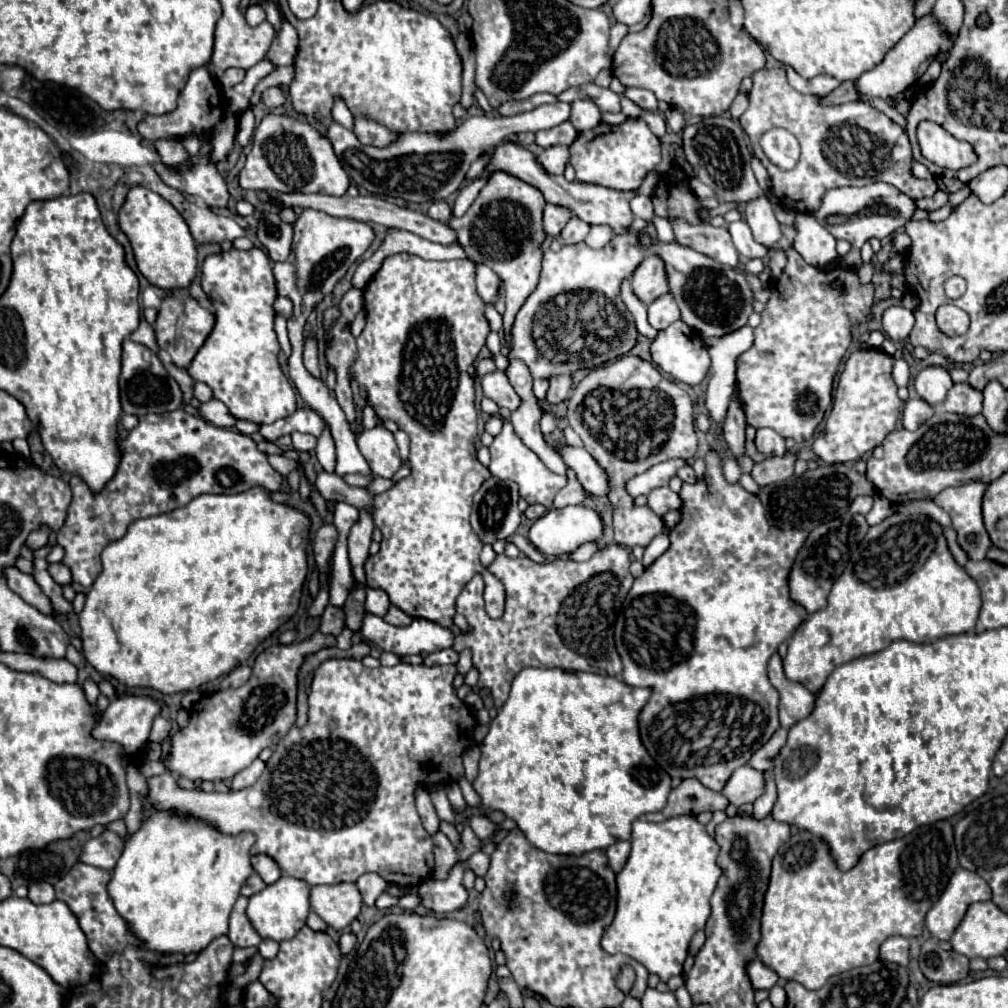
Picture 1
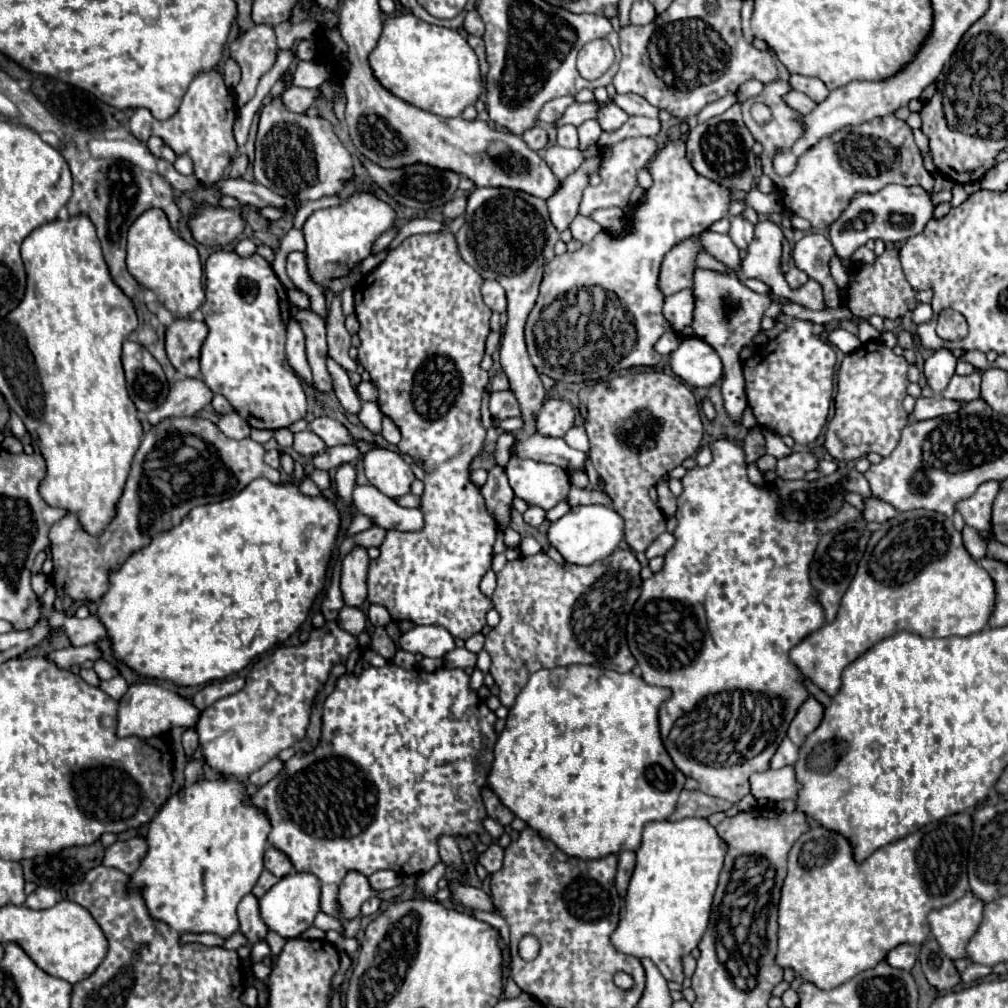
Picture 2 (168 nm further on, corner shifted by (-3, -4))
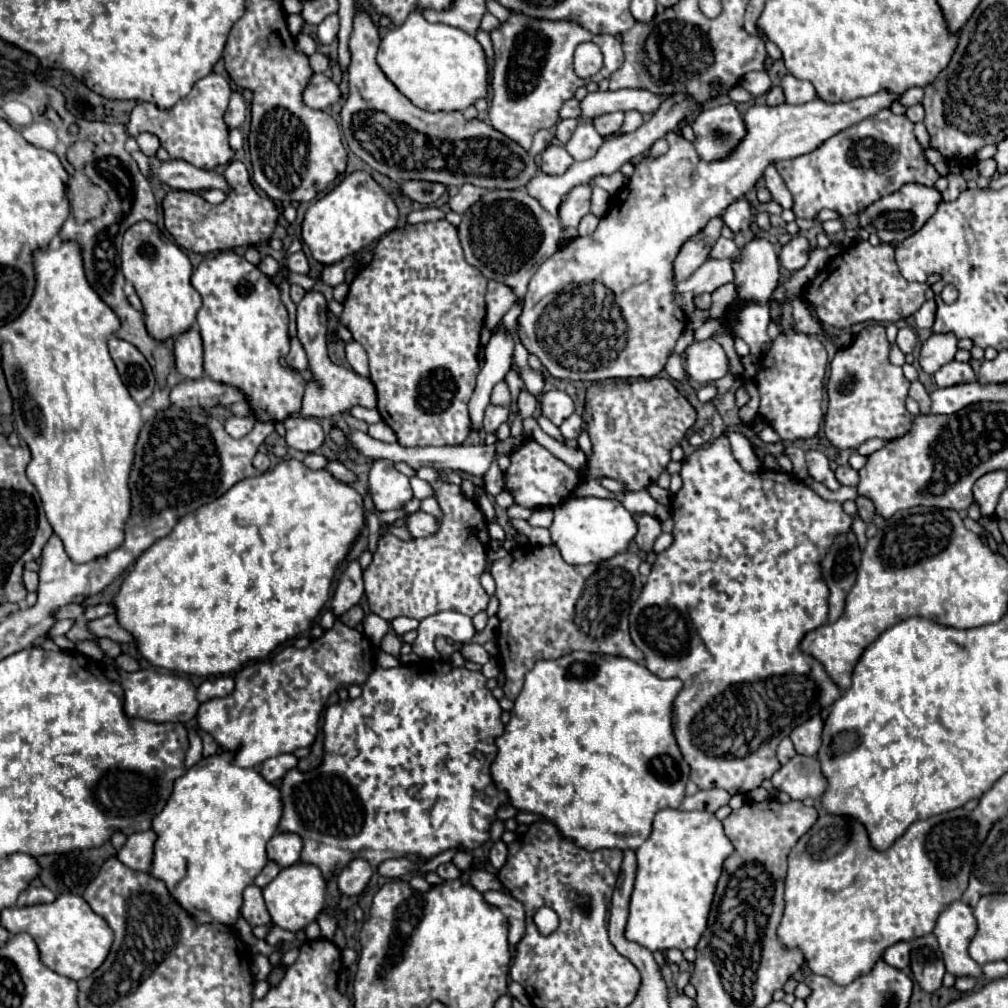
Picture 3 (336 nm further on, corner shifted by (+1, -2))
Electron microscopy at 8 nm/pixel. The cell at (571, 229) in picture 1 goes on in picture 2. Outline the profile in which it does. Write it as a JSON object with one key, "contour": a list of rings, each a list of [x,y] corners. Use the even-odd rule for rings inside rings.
{"contour":[[[577,216],[571,224],[571,232],[573,232],[573,238],[579,240],[579,242],[589,242],[595,238],[595,234],[599,234],[603,228],[591,220],[591,218],[585,218],[585,216]]]}

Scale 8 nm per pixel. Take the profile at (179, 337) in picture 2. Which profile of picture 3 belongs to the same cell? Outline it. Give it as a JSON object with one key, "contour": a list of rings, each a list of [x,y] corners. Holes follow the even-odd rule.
{"contour":[[[189,328],[187,332],[175,338],[175,366],[183,378],[201,378],[203,376],[203,344],[197,328]]]}

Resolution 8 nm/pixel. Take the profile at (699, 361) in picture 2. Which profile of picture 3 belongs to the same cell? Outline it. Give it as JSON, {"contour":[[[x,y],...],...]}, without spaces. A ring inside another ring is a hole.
{"contour":[[[713,338],[689,344],[683,352],[683,368],[687,376],[699,384],[711,384],[729,370],[727,356]]]}

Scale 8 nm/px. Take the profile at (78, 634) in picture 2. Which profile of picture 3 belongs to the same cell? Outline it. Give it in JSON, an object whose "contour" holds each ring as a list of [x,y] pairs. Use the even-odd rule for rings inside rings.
{"contour":[[[109,614],[109,616],[105,616],[105,618],[89,620],[89,622],[87,622],[87,628],[89,628],[89,632],[91,632],[95,638],[109,638],[109,640],[119,642],[119,644],[133,640],[131,634],[117,624],[117,620],[115,620],[113,614]]]}

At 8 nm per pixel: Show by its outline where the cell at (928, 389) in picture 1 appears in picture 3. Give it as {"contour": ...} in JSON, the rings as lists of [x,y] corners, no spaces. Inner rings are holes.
{"contour":[[[933,334],[921,348],[919,364],[927,374],[935,374],[941,366],[949,364],[955,358],[957,340],[953,334]]]}

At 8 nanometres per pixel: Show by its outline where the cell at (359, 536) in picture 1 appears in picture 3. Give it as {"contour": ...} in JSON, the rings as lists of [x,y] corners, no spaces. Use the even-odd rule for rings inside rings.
{"contour":[[[351,560],[339,578],[339,584],[331,600],[331,608],[335,616],[341,616],[345,610],[355,606],[361,600],[361,596],[363,596],[361,566],[359,566],[359,560]]]}

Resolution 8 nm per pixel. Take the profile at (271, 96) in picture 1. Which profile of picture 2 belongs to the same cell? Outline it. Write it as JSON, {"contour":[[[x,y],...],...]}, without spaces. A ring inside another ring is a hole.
{"contour":[[[291,86],[289,90],[285,90],[281,94],[287,110],[291,112],[309,112],[313,108],[313,104],[321,98],[321,90],[319,88],[299,88],[299,86]]]}

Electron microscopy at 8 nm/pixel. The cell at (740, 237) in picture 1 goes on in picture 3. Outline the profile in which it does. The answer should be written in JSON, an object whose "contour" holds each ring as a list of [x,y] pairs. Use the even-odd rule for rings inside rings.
{"contour":[[[745,198],[733,202],[725,214],[723,214],[723,222],[735,232],[749,232],[751,230],[751,206]]]}

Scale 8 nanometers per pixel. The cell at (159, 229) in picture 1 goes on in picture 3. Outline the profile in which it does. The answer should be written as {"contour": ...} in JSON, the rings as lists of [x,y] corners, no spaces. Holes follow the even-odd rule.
{"contour":[[[141,220],[125,232],[121,247],[121,272],[135,286],[143,302],[145,324],[149,326],[149,334],[153,334],[153,338],[177,336],[195,324],[197,310],[201,308],[201,296],[191,286],[193,264],[173,240],[167,240],[159,232],[155,224]]]}

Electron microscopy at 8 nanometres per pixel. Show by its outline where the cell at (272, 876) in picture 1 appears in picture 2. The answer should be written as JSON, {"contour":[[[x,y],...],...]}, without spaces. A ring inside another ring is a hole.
{"contour":[[[269,846],[265,852],[265,868],[269,872],[273,872],[277,878],[283,878],[293,870],[293,864],[291,864],[289,856],[285,856],[279,848]]]}

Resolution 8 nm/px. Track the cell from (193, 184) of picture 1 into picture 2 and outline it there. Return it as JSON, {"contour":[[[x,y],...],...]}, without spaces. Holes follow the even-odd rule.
{"contour":[[[211,70],[195,76],[183,96],[179,110],[171,118],[161,122],[153,118],[147,108],[137,108],[131,116],[131,134],[144,142],[150,136],[158,136],[169,148],[173,148],[175,154],[187,154],[193,160],[195,174],[185,178],[185,186],[187,190],[195,190],[199,182],[213,184],[221,180],[223,170],[227,168],[227,164],[231,164],[233,156],[237,154],[237,142],[233,138],[235,108],[235,98],[225,86],[223,76],[217,70]]]}

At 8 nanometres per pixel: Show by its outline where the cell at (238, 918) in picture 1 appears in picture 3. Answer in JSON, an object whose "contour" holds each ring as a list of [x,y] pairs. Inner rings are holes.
{"contour":[[[255,884],[247,886],[243,892],[243,908],[241,908],[241,916],[249,922],[251,928],[255,926],[265,926],[271,922],[271,916],[265,908],[263,896],[261,896],[261,888],[257,888]]]}

